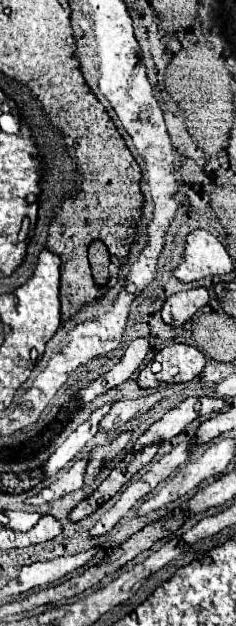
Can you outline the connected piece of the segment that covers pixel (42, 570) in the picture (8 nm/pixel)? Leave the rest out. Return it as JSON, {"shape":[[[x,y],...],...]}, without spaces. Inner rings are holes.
{"shape":[[[89,547],[89,549],[83,549],[75,555],[63,555],[63,557],[51,559],[51,561],[37,561],[37,563],[25,565],[25,567],[21,567],[17,581],[21,583],[23,591],[29,591],[39,585],[55,583],[61,577],[69,575],[73,569],[83,567],[97,553],[97,549],[99,547]]]}

